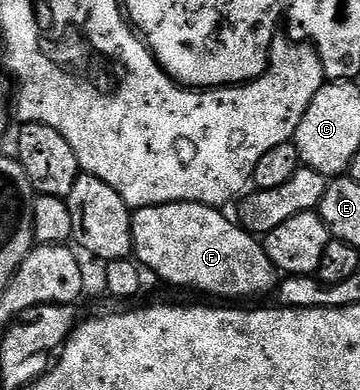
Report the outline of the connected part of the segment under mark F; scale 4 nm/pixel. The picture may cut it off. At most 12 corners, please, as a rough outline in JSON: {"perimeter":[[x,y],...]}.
{"perimeter":[[221,209],[133,211],[133,257],[170,286],[262,298],[265,245]]}

